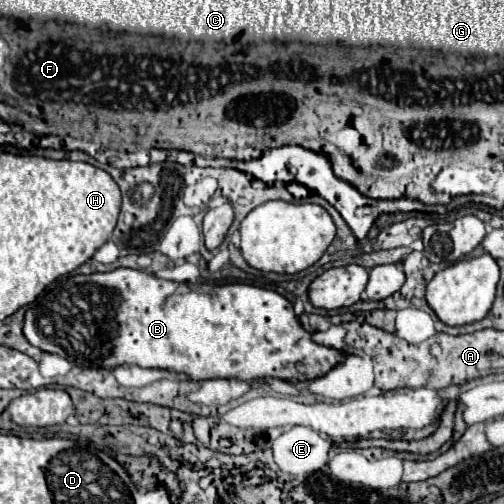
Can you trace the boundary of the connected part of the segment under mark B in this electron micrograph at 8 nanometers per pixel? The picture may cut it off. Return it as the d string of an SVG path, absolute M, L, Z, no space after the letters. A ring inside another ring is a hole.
M114 269L108 273L90 273L90 275L74 275L74 277L62 277L58 281L54 281L44 295L40 295L40 299L36 299L36 303L32 307L26 309L26 317L24 317L24 335L26 339L34 345L40 347L46 353L56 353L64 359L68 359L74 365L88 365L88 367L98 367L98 369L116 369L122 365L138 365L142 369L162 369L162 371L172 371L172 373L186 373L192 381L202 381L202 379L238 379L238 381L246 381L246 383L256 383L260 379L272 377L272 379L284 379L284 381L312 381L318 379L322 375L326 375L332 367L336 367L338 363L342 363L346 359L346 353L334 349L334 347L326 347L326 345L318 345L312 339L312 333L306 331L300 323L300 319L294 315L292 303L278 295L276 291L268 291L268 289L260 289L254 285L244 285L244 283L228 283L228 285L210 285L210 283L174 283L174 281L166 281L166 279L158 279L156 275L148 275L146 271L140 269Z

